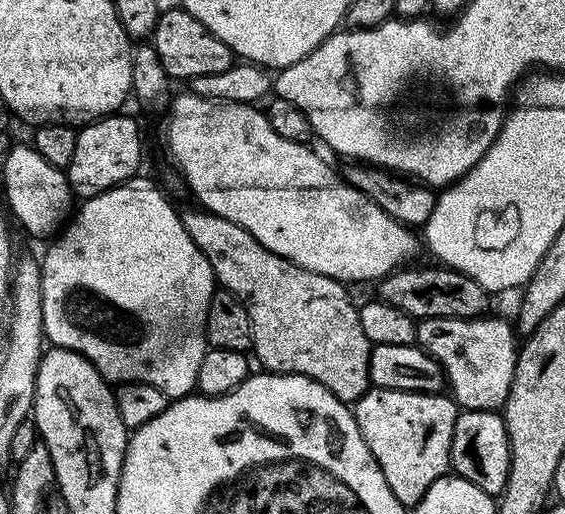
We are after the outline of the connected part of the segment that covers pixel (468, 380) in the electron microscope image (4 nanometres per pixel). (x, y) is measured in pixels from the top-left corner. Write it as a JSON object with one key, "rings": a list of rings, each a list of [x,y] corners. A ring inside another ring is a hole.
{"rings":[[[425,317],[417,324],[416,346],[428,351],[441,364],[452,398],[458,408],[466,411],[500,412],[509,396],[515,373],[519,339],[514,324],[489,318]]]}

